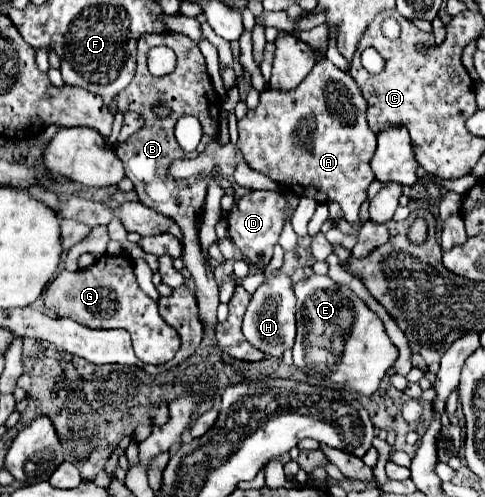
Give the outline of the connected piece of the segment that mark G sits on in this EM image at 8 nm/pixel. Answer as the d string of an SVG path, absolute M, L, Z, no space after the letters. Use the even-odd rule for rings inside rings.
M103 255L83 273L61 271L43 291L45 307L57 317L69 317L85 327L109 329L123 327L131 333L133 349L137 357L145 363L167 363L175 357L181 347L181 337L177 329L167 325L159 311L157 303L139 289L137 277L133 273L133 263L127 255Z

